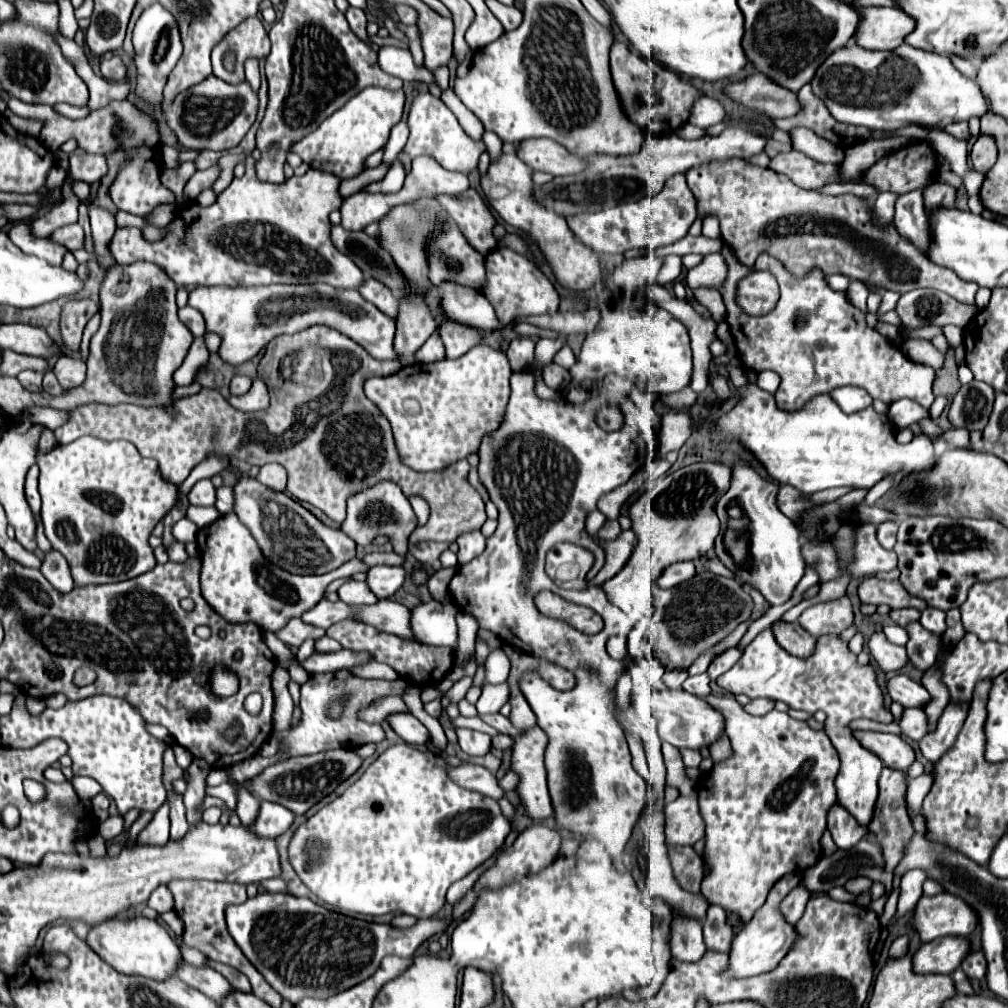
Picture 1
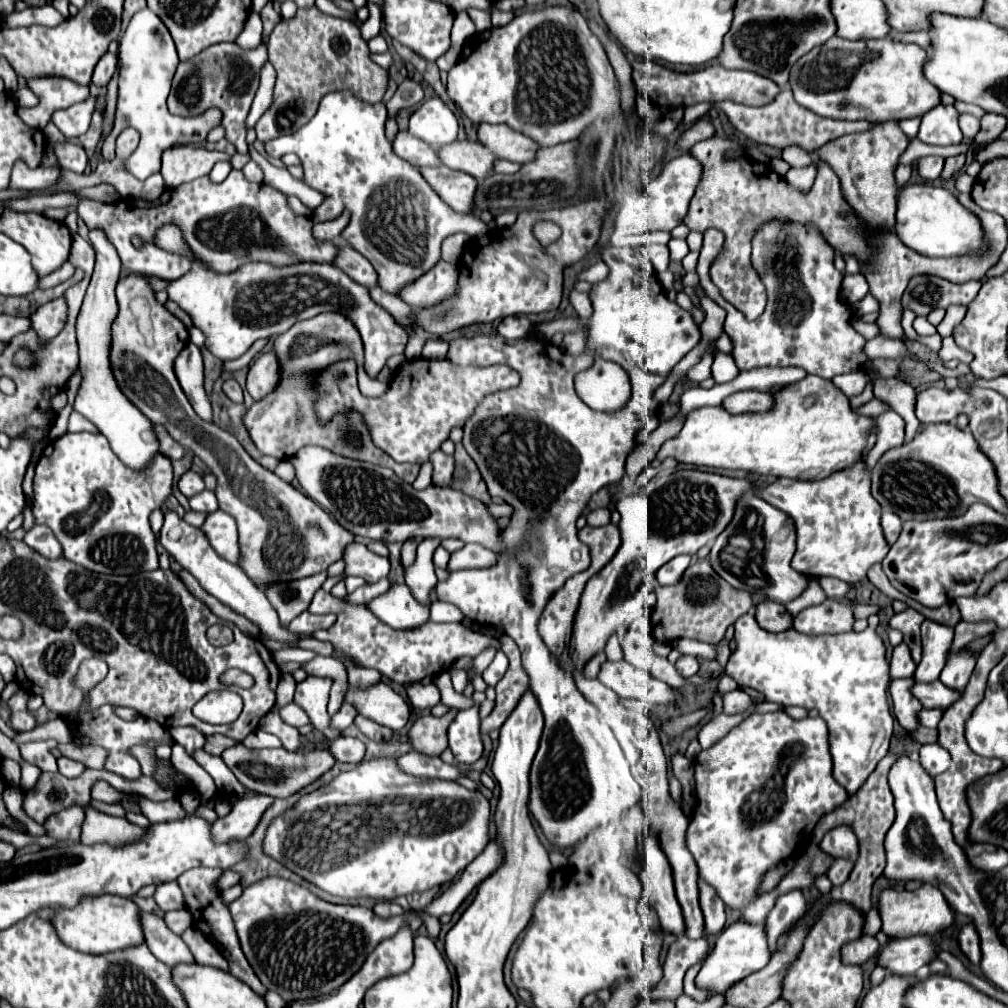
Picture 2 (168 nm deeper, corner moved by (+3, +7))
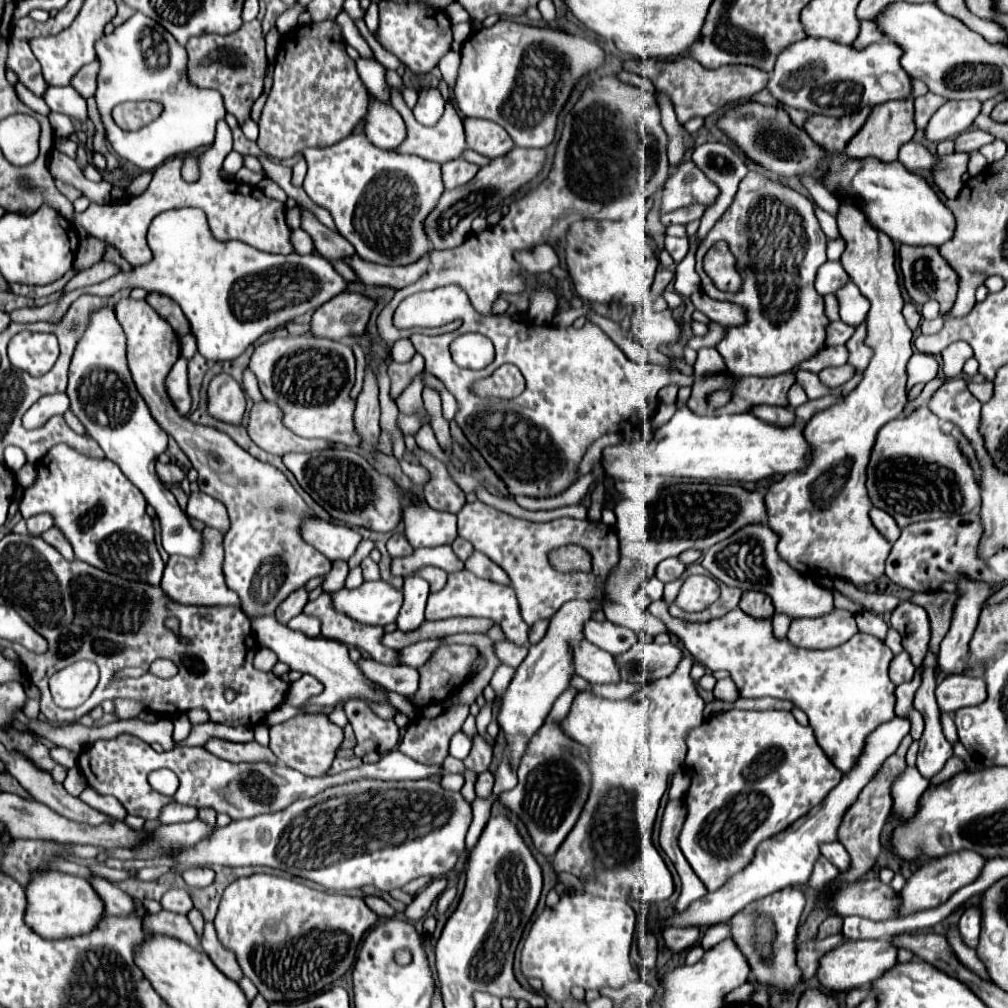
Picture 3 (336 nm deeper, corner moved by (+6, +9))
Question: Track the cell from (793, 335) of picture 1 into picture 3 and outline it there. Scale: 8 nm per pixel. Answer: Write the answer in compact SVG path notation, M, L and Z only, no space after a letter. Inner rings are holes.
M752 168L746 174L732 206L696 250L696 272L702 278L704 294L742 306L748 318L740 326L728 326L724 338L716 346L726 360L730 376L778 376L826 348L826 328L830 320L824 312L824 298L814 288L816 272L826 262L826 242L828 238L806 196L780 180L764 176L762 170ZM726 220L732 224L726 224ZM718 240L726 240L736 256L738 270L744 278L742 292L738 294L718 292L702 270L704 254Z

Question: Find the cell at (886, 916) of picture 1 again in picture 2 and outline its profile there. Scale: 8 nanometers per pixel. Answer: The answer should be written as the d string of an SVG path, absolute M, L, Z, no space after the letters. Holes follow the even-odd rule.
M875 907L863 914L863 926L865 926L865 928L863 928L863 934L865 934L865 936L877 936L877 932L881 930L881 918Z

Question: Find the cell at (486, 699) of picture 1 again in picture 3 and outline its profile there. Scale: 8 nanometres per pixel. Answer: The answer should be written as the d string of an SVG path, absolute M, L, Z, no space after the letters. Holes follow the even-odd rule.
M460 730L450 740L450 756L458 758L458 760L464 760L468 756L468 752L470 752L470 746L472 746L470 738Z

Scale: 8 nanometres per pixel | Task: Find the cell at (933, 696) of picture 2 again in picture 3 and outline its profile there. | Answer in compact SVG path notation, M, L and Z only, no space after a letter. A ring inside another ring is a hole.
M964 674L948 676L936 686L936 698L940 710L956 712L958 708L984 702L986 686L982 678L968 678Z

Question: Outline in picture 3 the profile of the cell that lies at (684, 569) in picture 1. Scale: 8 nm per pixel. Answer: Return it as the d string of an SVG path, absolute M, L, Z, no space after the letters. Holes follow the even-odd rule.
M668 558L668 560L660 562L660 566L656 566L656 578L660 582L668 584L668 582L674 582L676 578L680 578L684 570L686 570L686 566L678 558Z

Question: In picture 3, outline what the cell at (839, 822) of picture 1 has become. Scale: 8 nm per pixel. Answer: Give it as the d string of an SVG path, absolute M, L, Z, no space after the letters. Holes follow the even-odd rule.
M836 840L836 842L826 842L820 846L822 856L826 856L834 866L840 868L840 872L844 872L850 866L850 854L848 850Z

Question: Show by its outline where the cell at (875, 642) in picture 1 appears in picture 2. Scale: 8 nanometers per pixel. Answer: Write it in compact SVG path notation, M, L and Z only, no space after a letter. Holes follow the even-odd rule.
M899 644L895 646L893 654L891 654L891 678L911 678L915 674L917 664L913 662L907 644Z

